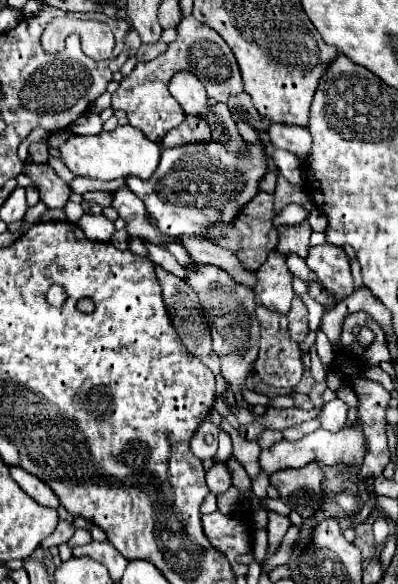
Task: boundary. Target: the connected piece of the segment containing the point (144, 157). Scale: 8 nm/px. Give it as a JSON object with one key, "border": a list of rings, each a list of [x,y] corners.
{"border":[[[120,125],[114,131],[102,131],[98,135],[72,135],[64,145],[60,145],[62,163],[80,177],[112,181],[122,175],[136,175],[140,179],[148,179],[160,161],[162,147],[158,143],[148,141],[136,127]]]}

